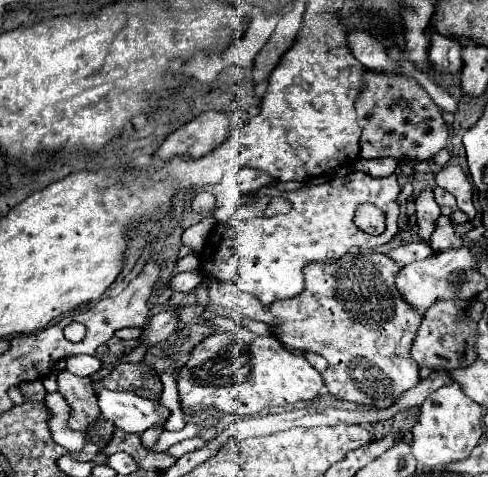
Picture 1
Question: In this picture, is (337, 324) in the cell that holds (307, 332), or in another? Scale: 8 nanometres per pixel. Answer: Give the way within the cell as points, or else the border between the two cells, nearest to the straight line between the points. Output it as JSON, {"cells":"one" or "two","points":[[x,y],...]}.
{"cells":"one","points":[[328,336]]}

